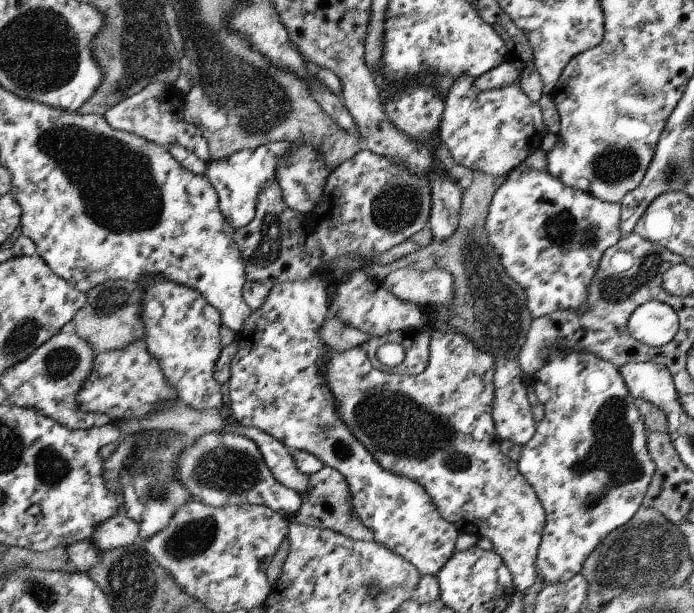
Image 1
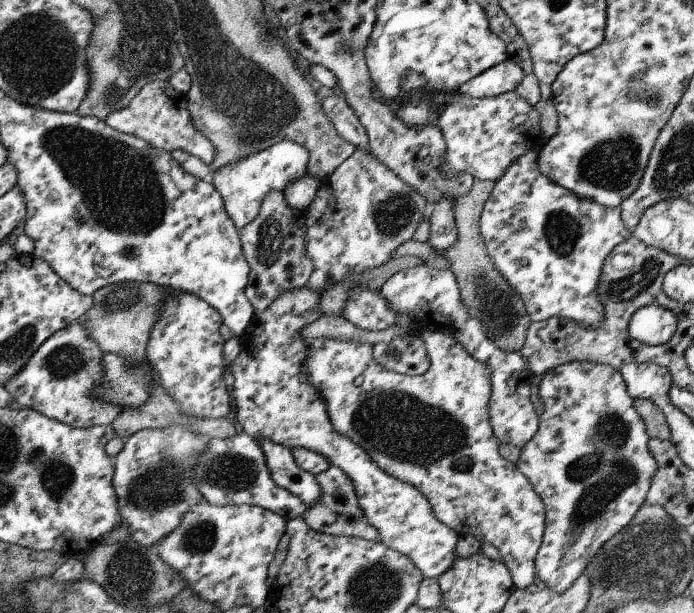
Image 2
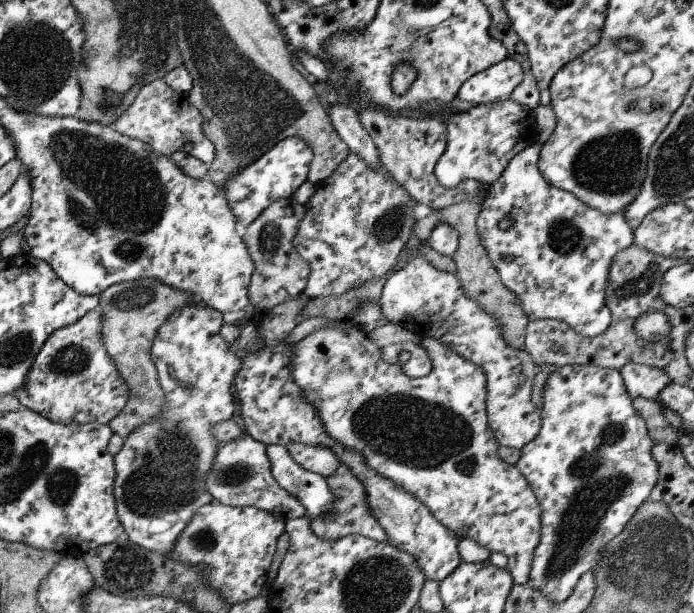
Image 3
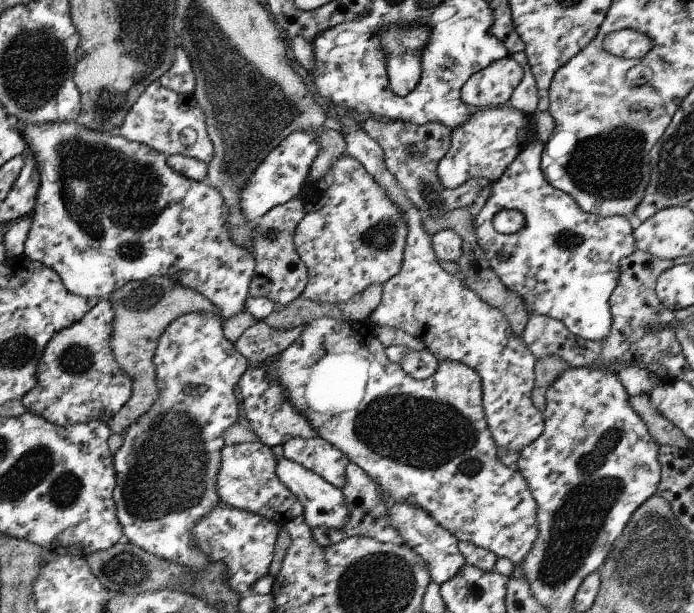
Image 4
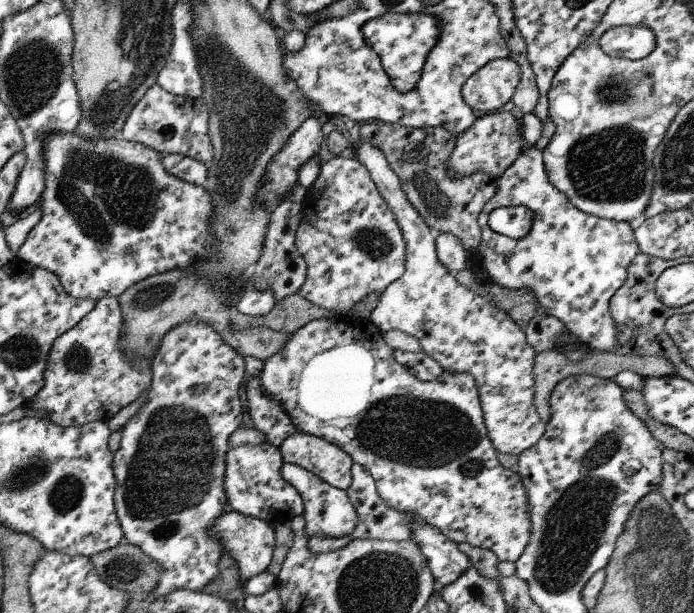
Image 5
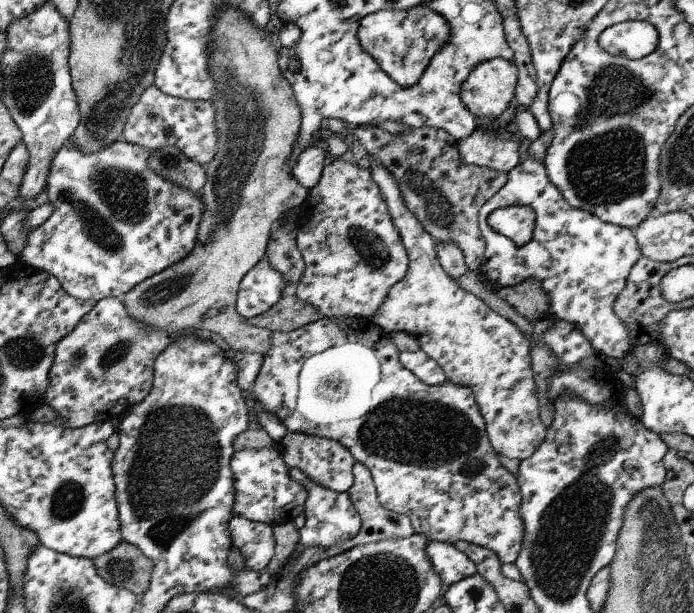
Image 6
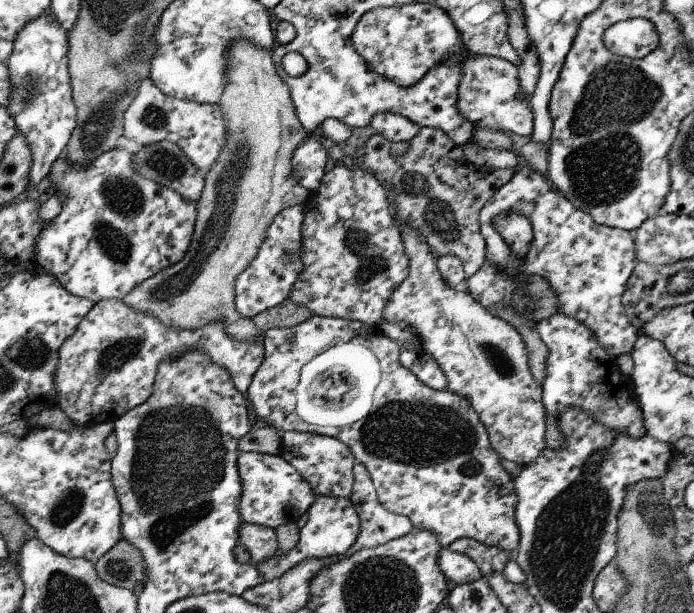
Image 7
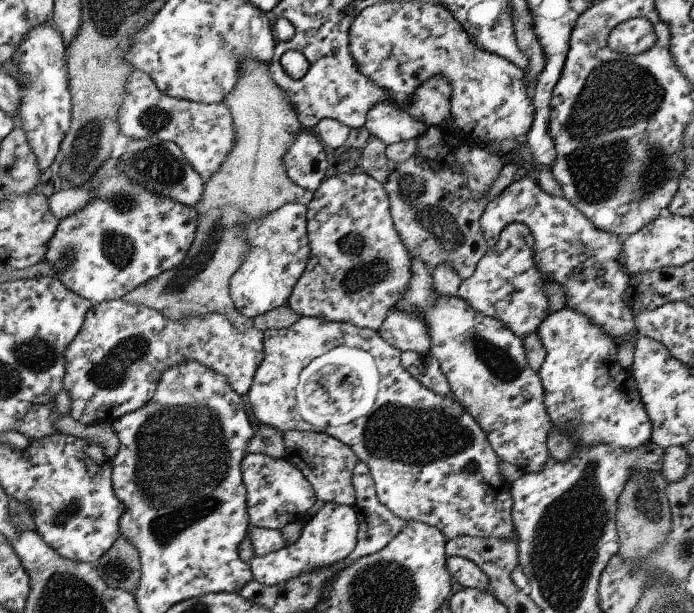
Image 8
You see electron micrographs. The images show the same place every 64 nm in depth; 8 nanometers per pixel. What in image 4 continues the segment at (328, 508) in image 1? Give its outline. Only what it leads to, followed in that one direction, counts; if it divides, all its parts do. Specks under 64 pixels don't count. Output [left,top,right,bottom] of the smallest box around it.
[313,461,404,548]

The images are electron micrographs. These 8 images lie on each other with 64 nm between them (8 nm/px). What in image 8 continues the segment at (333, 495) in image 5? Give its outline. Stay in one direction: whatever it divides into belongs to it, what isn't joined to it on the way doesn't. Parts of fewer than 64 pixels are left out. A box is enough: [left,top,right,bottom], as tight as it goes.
[249,502,359,586]

